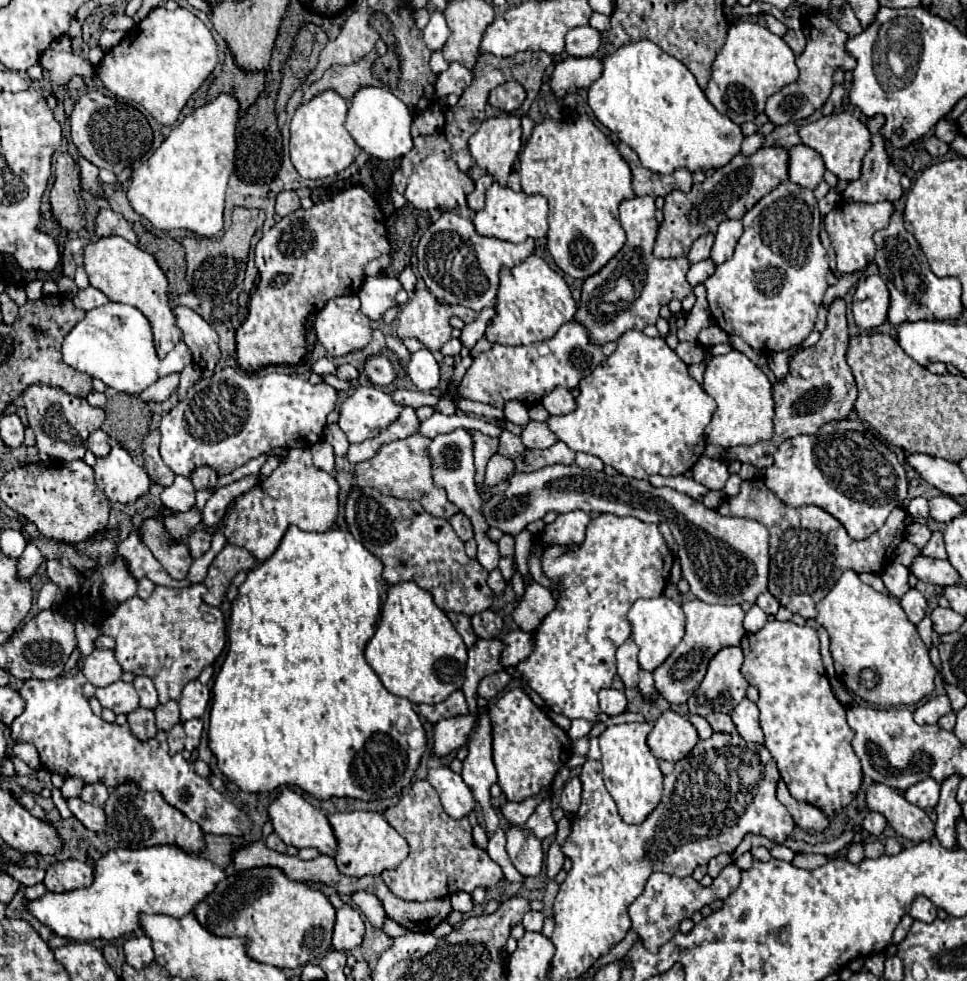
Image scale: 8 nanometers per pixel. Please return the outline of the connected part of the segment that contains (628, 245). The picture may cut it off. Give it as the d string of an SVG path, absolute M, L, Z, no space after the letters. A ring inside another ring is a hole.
M635 196L619 204L621 226L627 234L625 246L599 270L583 282L581 302L573 316L575 322L587 328L593 344L617 342L627 330L643 330L655 324L661 306L669 300L683 300L693 292L685 274L689 270L687 257L659 260L653 256L653 242L657 238L659 224L655 220L655 202L651 196Z

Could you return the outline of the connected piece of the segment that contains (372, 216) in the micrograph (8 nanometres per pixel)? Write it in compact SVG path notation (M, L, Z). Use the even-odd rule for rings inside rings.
M355 186L345 190L331 200L319 202L309 210L295 210L281 218L267 234L263 234L261 242L255 248L255 266L259 270L259 284L251 294L249 316L237 328L237 362L245 372L257 372L269 364L301 364L307 354L305 348L305 320L311 312L319 312L327 304L327 300L357 294L365 272L363 268L381 254L391 252L387 230L383 224L381 210L377 208L373 196Z

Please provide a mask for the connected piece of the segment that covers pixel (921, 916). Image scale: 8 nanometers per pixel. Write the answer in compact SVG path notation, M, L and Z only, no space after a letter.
M917 896L911 904L911 912L909 912L915 920L921 920L921 922L933 922L937 918L937 912L935 912L935 906L931 904L931 900L927 900L925 896Z

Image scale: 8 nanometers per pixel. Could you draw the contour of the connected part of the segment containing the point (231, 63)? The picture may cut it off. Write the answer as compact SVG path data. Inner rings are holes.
M227 52L221 74L213 80L207 90L207 100L215 100L219 94L231 94L239 102L239 112L247 112L247 108L257 100L259 92L265 84L265 72L247 74L237 68L231 52Z

